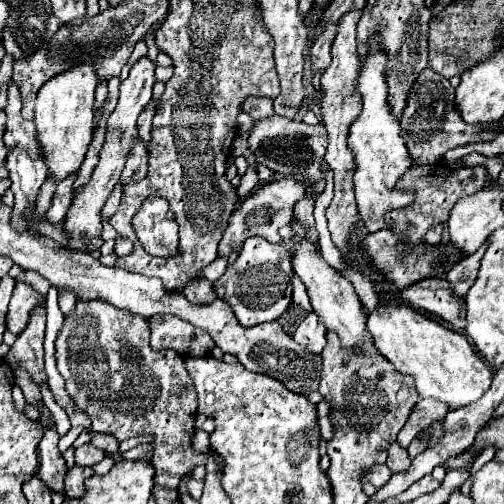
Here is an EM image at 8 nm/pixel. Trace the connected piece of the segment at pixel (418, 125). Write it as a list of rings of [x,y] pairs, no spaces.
[[[426,67],[416,83],[412,85],[408,93],[406,107],[400,117],[400,135],[408,147],[412,165],[428,165],[436,163],[442,159],[442,155],[448,149],[468,145],[468,143],[482,143],[482,141],[492,141],[502,129],[494,127],[492,123],[484,125],[466,125],[460,121],[460,115],[454,111],[454,87],[450,85],[448,79],[442,75],[434,73],[434,69]]]

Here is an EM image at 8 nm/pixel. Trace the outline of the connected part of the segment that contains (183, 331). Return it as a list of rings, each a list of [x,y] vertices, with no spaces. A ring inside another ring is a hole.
[[[156,315],[148,323],[152,331],[150,347],[154,351],[174,349],[182,357],[206,357],[214,347],[214,341],[208,337],[208,333],[178,317]]]

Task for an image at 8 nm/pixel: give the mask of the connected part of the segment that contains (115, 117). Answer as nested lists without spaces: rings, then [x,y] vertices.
[[[140,57],[128,77],[120,83],[120,97],[118,97],[118,105],[116,109],[110,113],[108,117],[108,123],[106,123],[106,141],[100,149],[100,159],[98,159],[98,165],[94,167],[92,171],[92,177],[86,185],[82,185],[74,199],[72,199],[72,205],[68,209],[68,215],[64,219],[64,231],[70,235],[70,241],[68,241],[68,247],[74,249],[74,251],[88,251],[88,243],[84,241],[86,235],[90,237],[100,237],[102,233],[102,223],[100,223],[100,211],[108,199],[108,195],[112,193],[114,185],[118,183],[118,177],[124,169],[124,163],[126,163],[126,157],[128,153],[132,151],[132,145],[136,145],[136,119],[140,115],[140,111],[150,103],[152,99],[152,85],[155,83],[155,69],[156,63],[148,57]]]

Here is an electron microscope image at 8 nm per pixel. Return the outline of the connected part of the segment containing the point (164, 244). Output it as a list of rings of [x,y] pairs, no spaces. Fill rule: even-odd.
[[[148,197],[144,201],[144,205],[140,207],[140,211],[134,217],[134,229],[136,229],[136,235],[142,243],[142,247],[148,253],[158,255],[158,257],[168,257],[168,255],[178,253],[178,249],[176,249],[176,245],[178,245],[178,225],[172,217],[174,217],[174,213],[170,211],[168,201],[164,201],[162,197]]]

